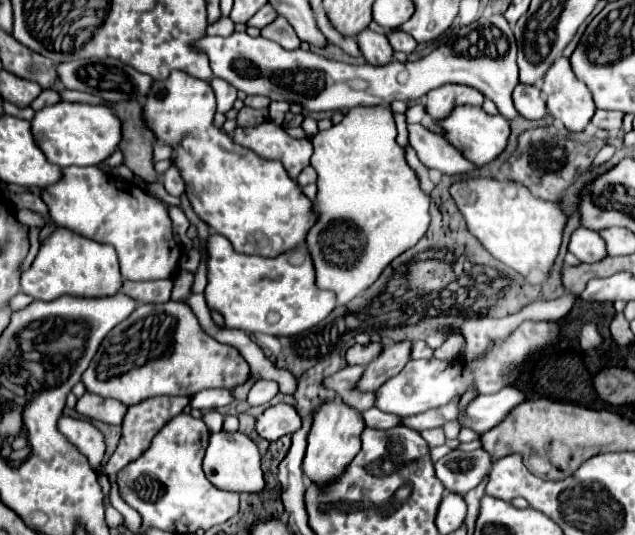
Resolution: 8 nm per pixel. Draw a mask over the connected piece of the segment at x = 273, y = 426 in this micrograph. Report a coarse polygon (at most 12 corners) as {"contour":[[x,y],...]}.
{"contour":[[278,403],[256,417],[256,433],[266,441],[300,429],[292,405]]}

